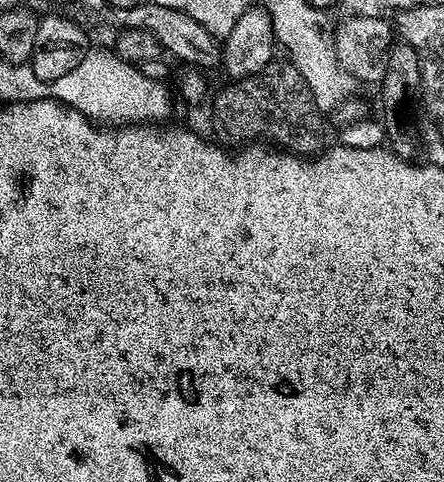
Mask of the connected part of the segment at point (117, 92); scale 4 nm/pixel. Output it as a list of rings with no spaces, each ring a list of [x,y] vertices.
[[[90,47],[83,60],[64,75],[64,78],[69,78],[69,94],[97,94],[97,98],[89,98],[93,106],[89,106],[89,110],[81,110],[81,114],[99,124],[166,121],[171,110],[168,88],[141,71],[144,69],[138,65],[121,59],[115,51],[105,48]]]

